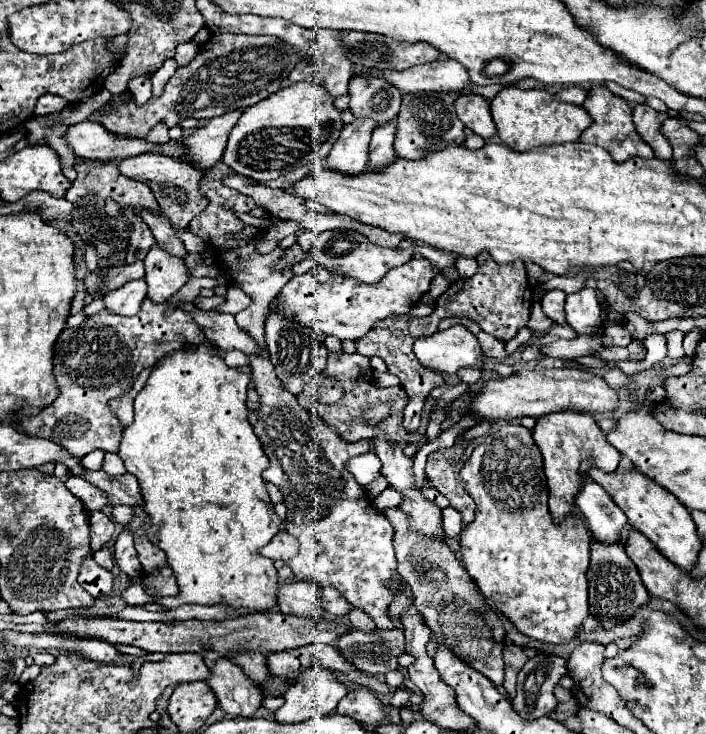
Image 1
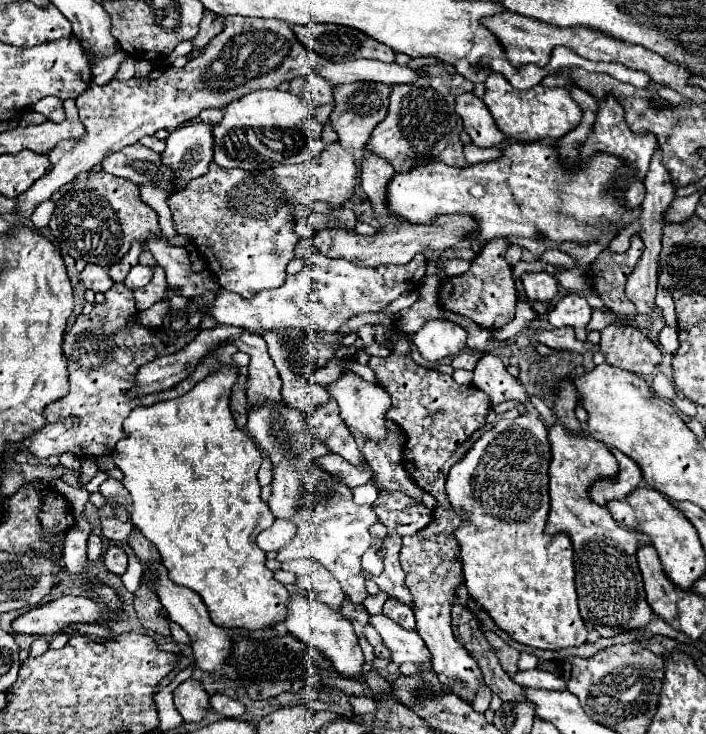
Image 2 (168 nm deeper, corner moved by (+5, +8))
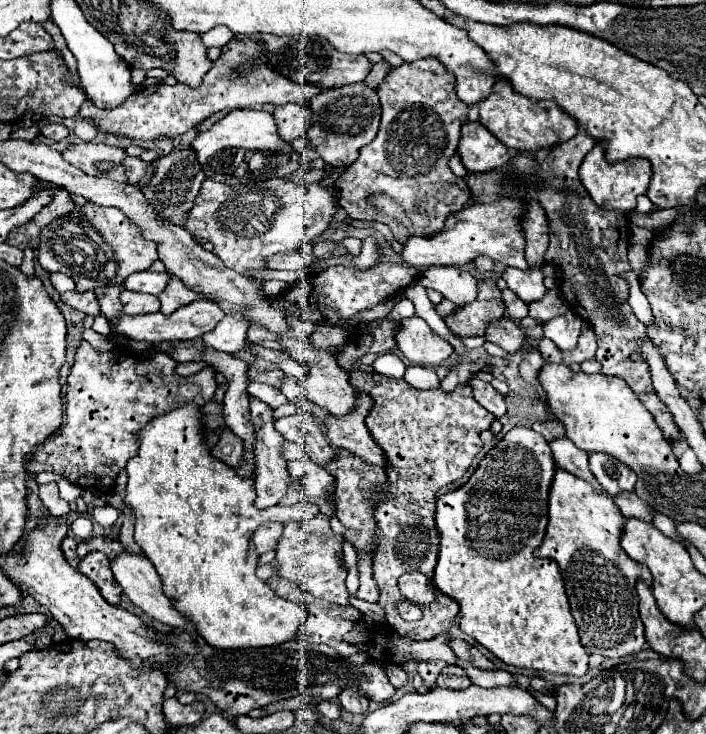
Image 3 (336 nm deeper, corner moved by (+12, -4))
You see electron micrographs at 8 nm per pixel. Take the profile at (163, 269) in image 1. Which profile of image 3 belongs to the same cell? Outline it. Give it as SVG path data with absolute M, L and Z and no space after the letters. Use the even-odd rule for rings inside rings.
M128 290L120 292L120 302L124 306L124 314L130 314L130 316L150 314L150 312L156 312L160 308L158 296L140 294L140 292L136 294L136 292L128 292Z

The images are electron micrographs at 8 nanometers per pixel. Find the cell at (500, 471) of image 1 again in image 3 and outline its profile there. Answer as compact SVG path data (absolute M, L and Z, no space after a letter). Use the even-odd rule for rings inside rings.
M512 428L504 440L506 444L494 446L482 458L480 466L462 488L438 498L436 526L440 530L440 554L434 586L458 602L460 630L488 648L504 664L538 672L584 676L588 670L588 652L580 644L560 570L554 560L534 558L534 550L542 544L546 534L548 494L556 462L548 442L532 428Z

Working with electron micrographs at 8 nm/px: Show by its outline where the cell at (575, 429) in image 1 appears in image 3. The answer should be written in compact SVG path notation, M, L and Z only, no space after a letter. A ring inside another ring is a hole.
M560 468L556 470L548 504L546 536L534 556L550 558L558 564L582 646L588 648L590 654L606 658L636 656L646 644L644 624L638 614L636 582L642 578L650 586L652 576L646 566L626 556L620 546L624 516L608 496L598 494L588 482Z

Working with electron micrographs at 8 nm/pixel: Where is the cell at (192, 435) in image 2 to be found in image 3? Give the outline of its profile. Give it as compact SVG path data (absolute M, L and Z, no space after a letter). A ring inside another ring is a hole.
M184 404L182 408L176 408L172 410L170 414L164 414L164 416L158 416L154 418L152 422L148 422L148 426L144 430L140 430L138 434L138 452L134 458L128 460L126 464L126 474L128 474L128 492L126 492L126 506L130 506L136 514L136 532L134 532L134 540L136 544L142 548L142 554L144 554L154 565L160 580L162 580L162 590L164 594L174 602L172 606L184 616L188 618L194 626L196 626L196 632L208 642L212 644L212 648L218 648L218 650L240 650L240 648L264 648L264 646L276 646L280 642L288 642L292 640L298 630L302 628L302 622L306 618L306 610L302 604L296 604L296 602L288 602L280 596L276 596L276 592L256 576L256 567L258 567L259 555L255 552L254 545L252 543L252 534L254 534L254 528L263 523L268 522L280 522L286 524L286 522L292 522L292 520L312 520L312 516L318 514L318 506L312 504L312 502L298 502L294 506L272 506L272 508L266 508L260 510L254 506L254 500L256 500L256 490L254 490L254 480L250 478L240 478L236 474L234 468L226 466L224 462L216 460L210 456L210 450L206 448L204 444L204 438L202 438L202 422L200 422L200 410L198 406L194 404Z

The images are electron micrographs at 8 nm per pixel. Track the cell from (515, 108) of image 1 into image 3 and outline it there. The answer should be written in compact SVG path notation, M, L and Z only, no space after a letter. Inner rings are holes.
M498 78L492 86L492 92L486 100L478 104L480 122L508 148L518 152L536 152L540 148L556 146L560 142L570 140L578 132L578 124L572 116L564 114L556 104L550 100L530 102L526 96L520 96L506 78Z

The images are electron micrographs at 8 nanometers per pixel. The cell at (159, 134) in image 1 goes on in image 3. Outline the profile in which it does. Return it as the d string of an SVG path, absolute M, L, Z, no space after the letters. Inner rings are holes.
M126 156L124 158L124 168L126 168L126 172L128 172L128 184L138 184L140 180L142 180L142 176L146 174L146 168L148 168L148 164L144 164L140 158L130 158L130 156Z

